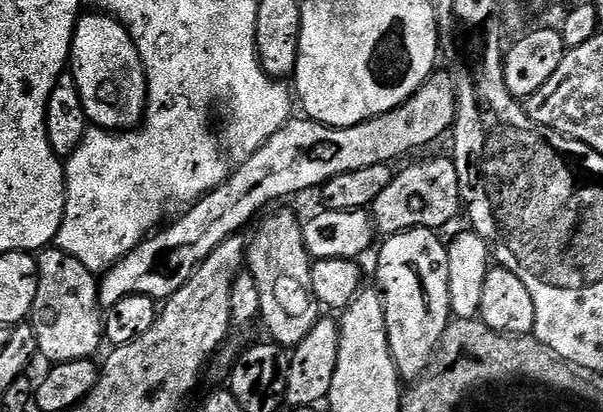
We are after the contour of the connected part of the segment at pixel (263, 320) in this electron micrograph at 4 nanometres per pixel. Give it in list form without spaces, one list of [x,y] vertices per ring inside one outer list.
[[[286,209],[273,213],[257,222],[258,230],[248,241],[245,264],[260,291],[260,325],[266,328],[270,336],[267,338],[273,344],[290,351],[300,343],[300,339],[304,339],[304,335],[308,335],[308,331],[312,331],[320,316],[320,306],[312,291],[312,258],[304,247],[303,222]]]

